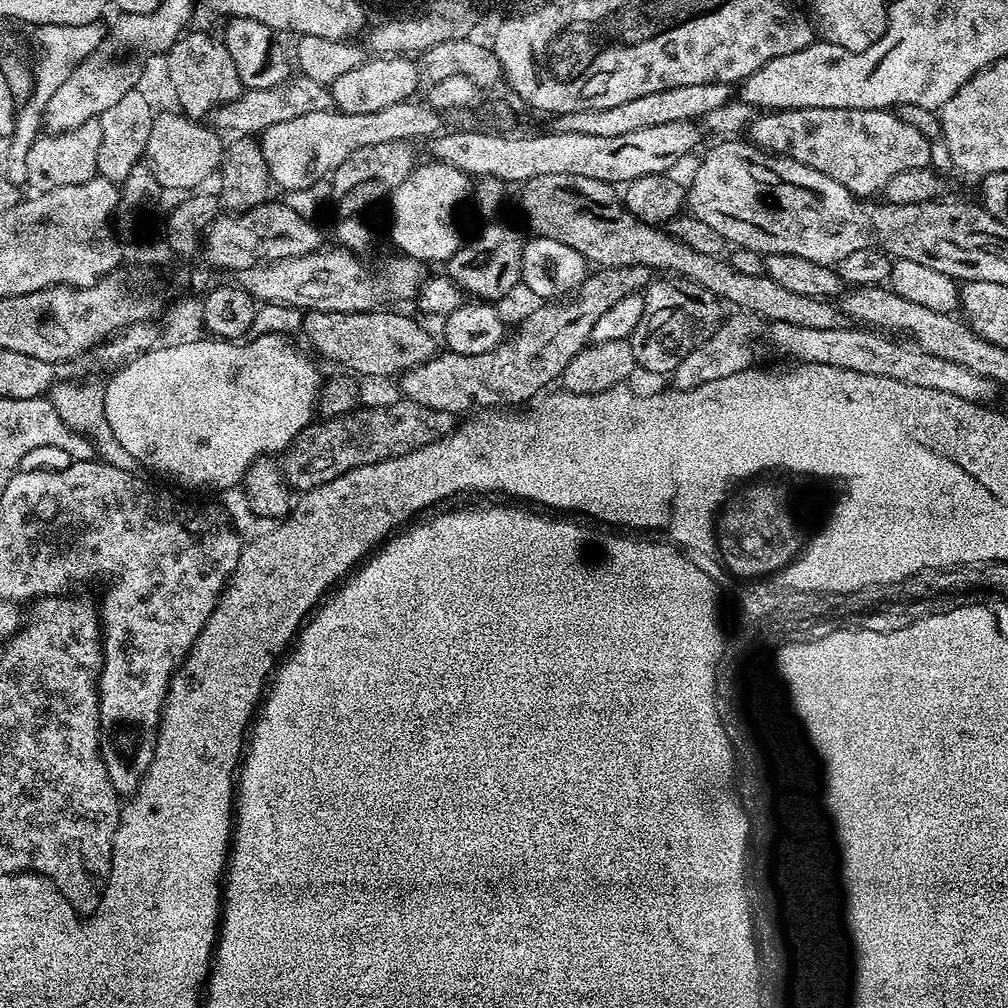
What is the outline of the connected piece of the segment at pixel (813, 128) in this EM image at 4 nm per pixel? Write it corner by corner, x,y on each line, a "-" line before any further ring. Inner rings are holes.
786,108
783,110
768,110
763,114
757,115
755,122
750,125
751,143
757,148
762,148
766,152
774,152
778,156
792,156
798,162
802,162
806,166
810,166
814,170
818,170
822,174
826,174
826,178
834,178
834,182
842,182
842,186
846,186
846,190
850,190
854,196
861,198
872,198
877,194
876,191
885,189
890,182
890,178
894,178
894,174
902,174
902,170
918,170
926,168
930,165
930,144
931,139
924,137
914,128
908,126
906,122
902,122
901,118
896,116
895,111
885,110
882,108
871,108
870,110
854,110
853,108

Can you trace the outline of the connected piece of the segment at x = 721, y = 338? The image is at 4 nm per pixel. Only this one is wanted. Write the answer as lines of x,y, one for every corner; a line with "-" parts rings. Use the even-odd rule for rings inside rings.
736,310
731,314
733,316
729,320
727,317
707,341
686,354
670,373
670,380
676,383
673,385
679,391
685,392
718,378
730,378
730,374
749,371
757,363
756,359
763,354
764,348
769,348
776,356
789,356
792,362
838,366
854,370
858,374
878,374
887,380
910,382
910,386
942,390
951,396
966,398
972,404
992,402
1002,392
1001,385
990,378
984,378
982,374
974,374
974,370
966,370
966,366
946,362
946,358
934,358
934,354
926,354
921,348
909,346
891,335
863,326
810,330
806,326
794,326
790,322
767,320
753,312

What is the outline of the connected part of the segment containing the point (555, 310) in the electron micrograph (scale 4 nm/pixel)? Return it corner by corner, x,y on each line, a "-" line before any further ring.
646,266
597,267
579,285
570,299
537,305
520,324
512,338
501,341
494,350
483,354
454,354
444,350
426,363
405,372
400,378
403,397
428,409
453,414
479,408
510,408
532,399
548,384
563,375
574,354
587,347
594,323
610,306
626,294
644,292
654,280
652,269

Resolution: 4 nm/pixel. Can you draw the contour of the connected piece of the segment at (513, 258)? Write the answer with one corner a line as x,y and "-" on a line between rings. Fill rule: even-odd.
488,222
473,240
465,239
446,262
446,274
469,297
480,302
500,302
521,283
522,236
508,224

